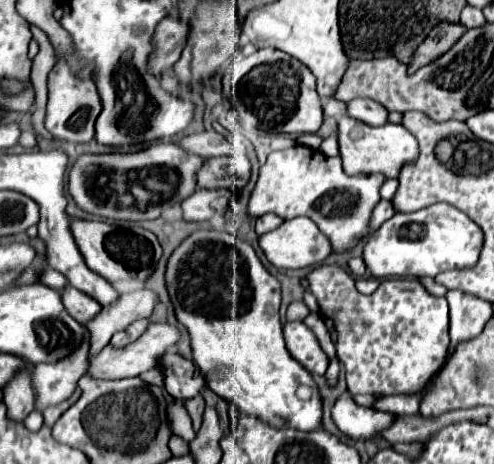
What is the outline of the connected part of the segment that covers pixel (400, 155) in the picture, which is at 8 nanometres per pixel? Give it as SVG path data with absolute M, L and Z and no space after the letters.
M342 117L338 121L338 129L340 129L340 137L338 137L340 157L344 161L344 171L348 175L384 173L388 177L398 177L400 167L404 167L404 163L416 161L416 155L420 153L416 137L410 131L406 131L404 125L386 123L380 127L372 127L372 125L358 121L358 119Z

